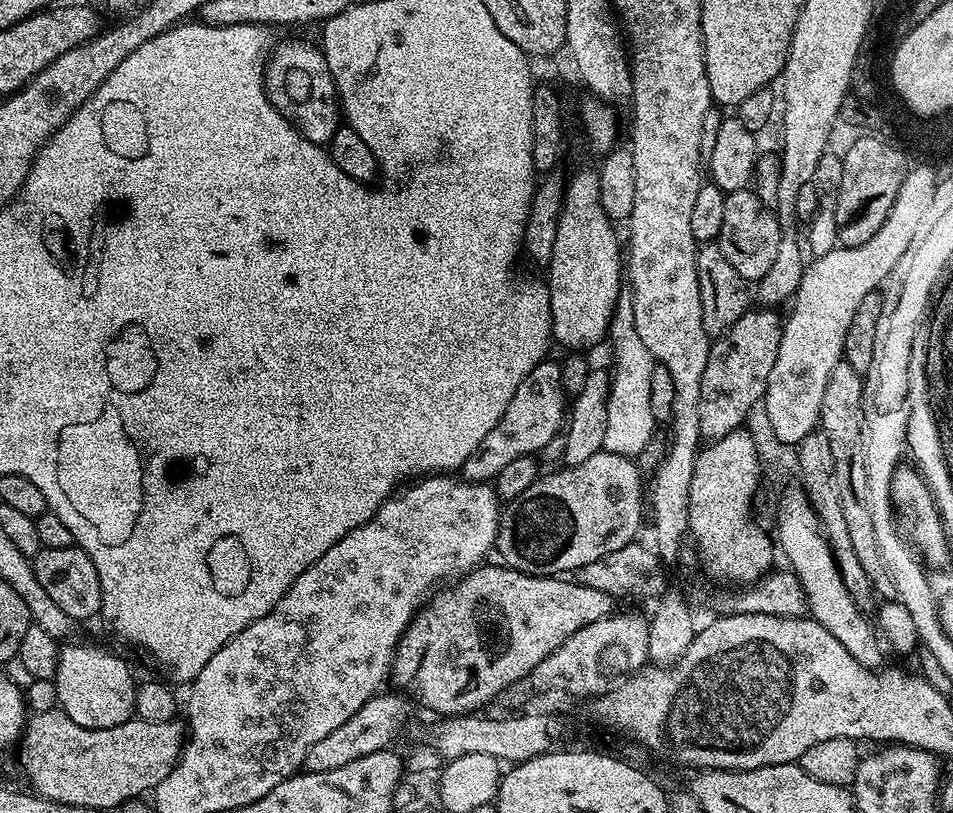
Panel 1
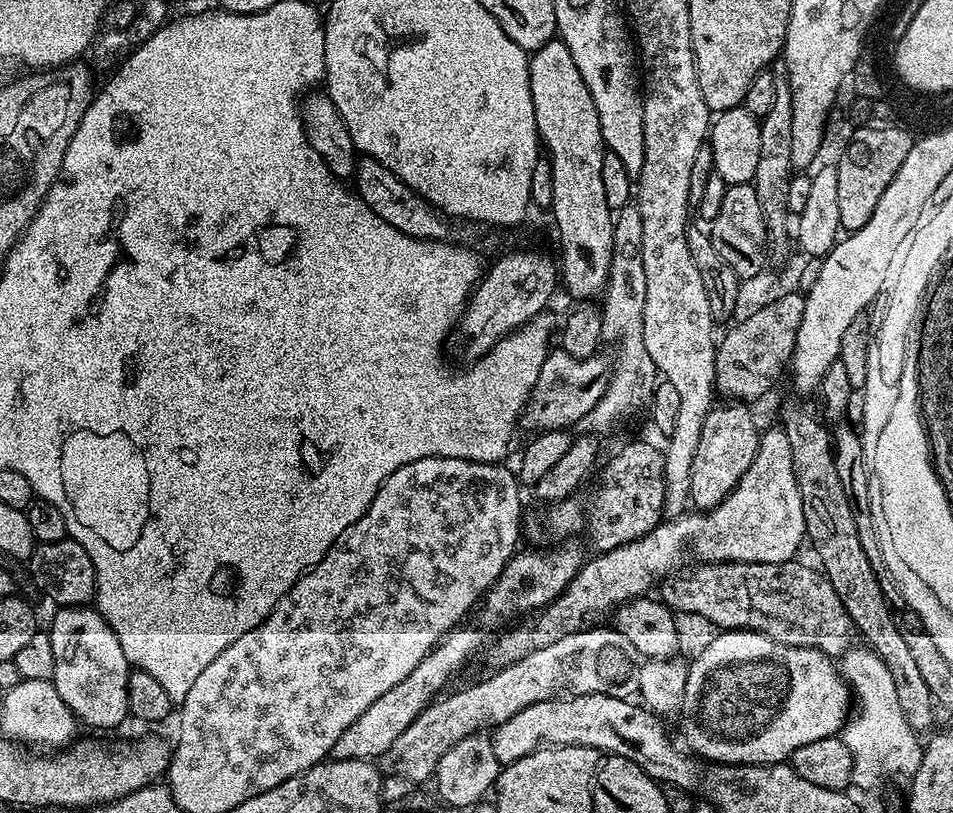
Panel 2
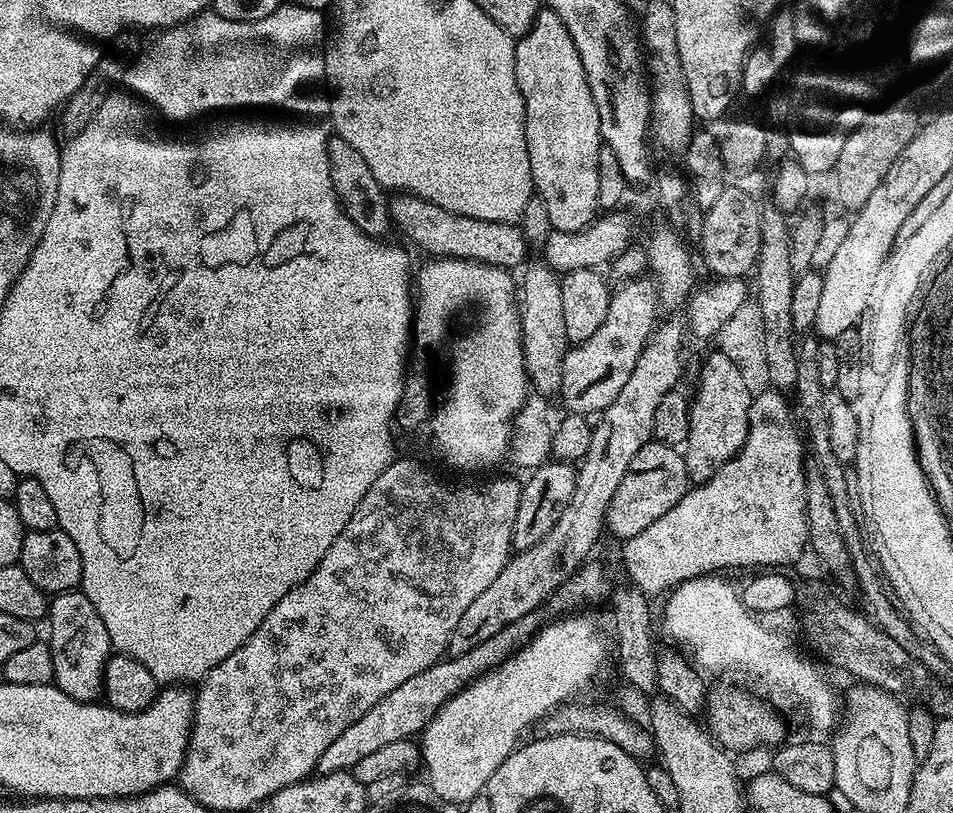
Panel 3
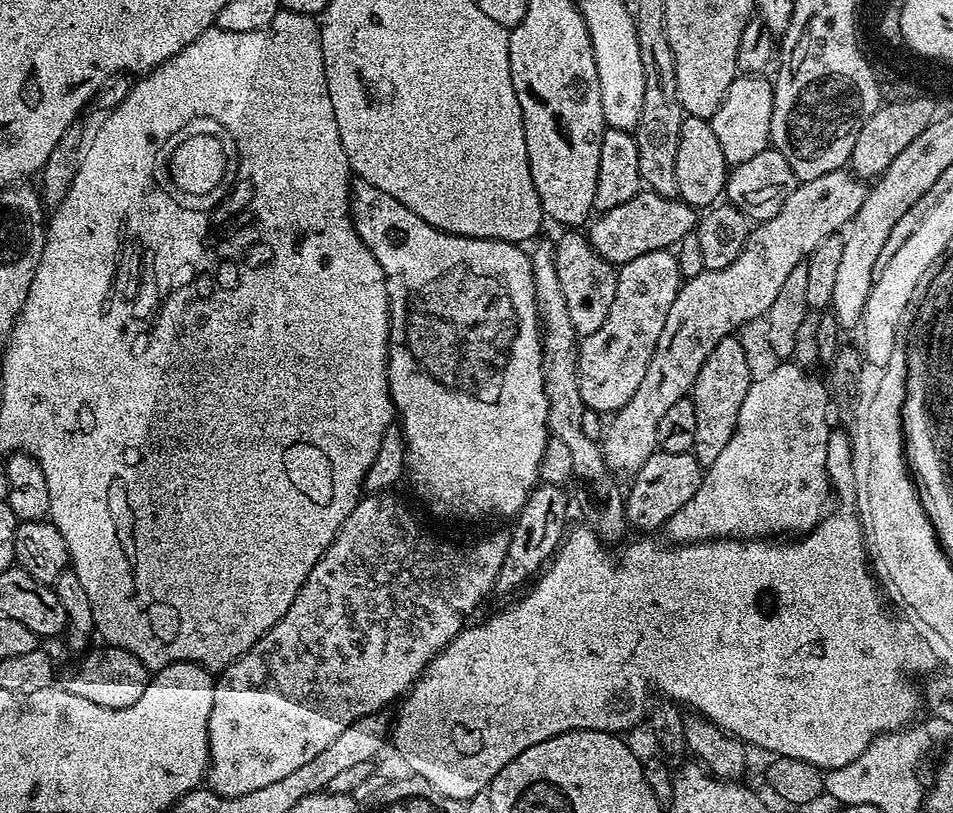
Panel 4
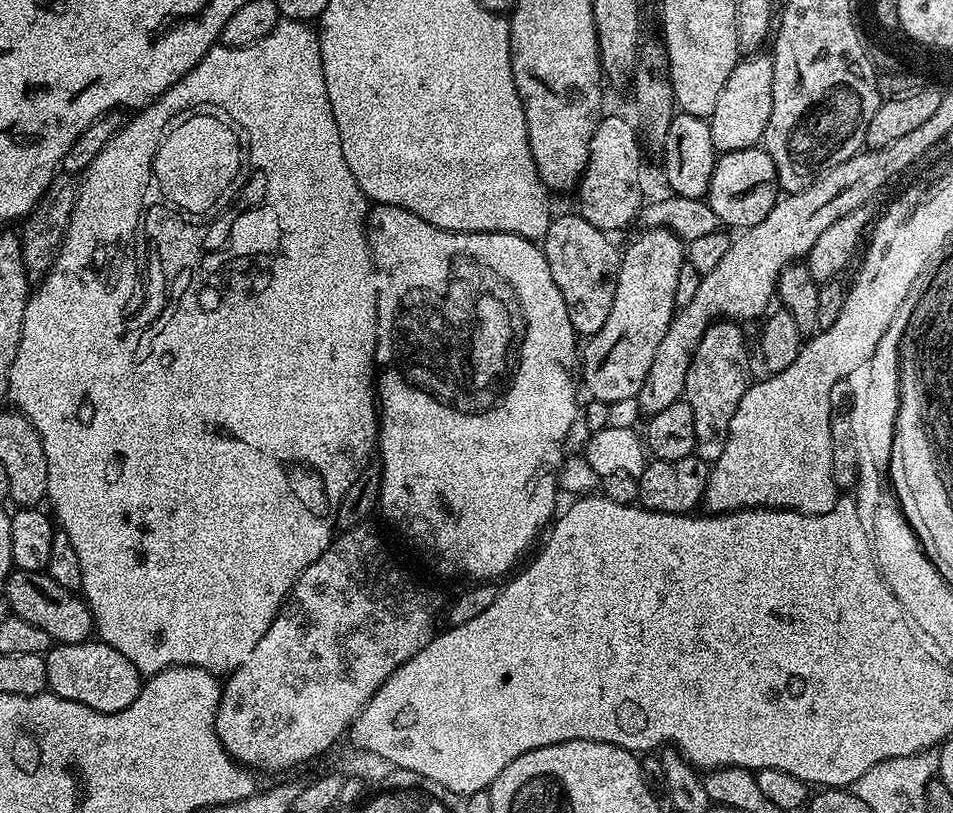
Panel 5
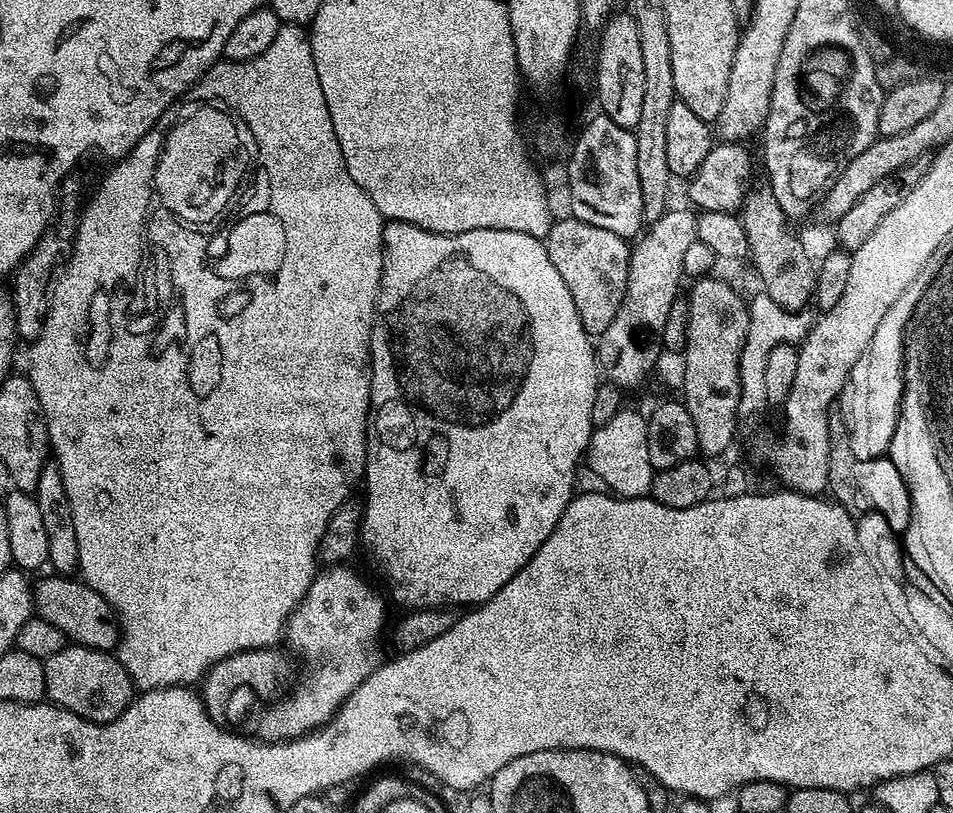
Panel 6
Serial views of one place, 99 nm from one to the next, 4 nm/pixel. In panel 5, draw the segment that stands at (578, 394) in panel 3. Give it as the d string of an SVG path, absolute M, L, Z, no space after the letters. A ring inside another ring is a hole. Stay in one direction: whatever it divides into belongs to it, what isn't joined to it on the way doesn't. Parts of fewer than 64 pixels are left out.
M649 227L644 234L637 238L632 245L627 249L623 249L620 257L620 269L618 270L618 286L614 294L614 306L610 306L610 314L606 318L606 326L602 326L602 330L598 330L592 336L587 337L585 346L582 348L582 368L584 364L584 380L582 376L582 384L588 387L588 396L594 400L601 400L613 406L619 406L623 400L635 401L640 395L642 386L646 382L646 378L650 374L650 366L654 366L654 358L658 354L658 346L662 343L662 338L666 338L666 330L670 326L672 317L677 311L675 306L674 292L677 289L678 272L681 270L684 263L686 263L686 244L683 240L672 232L671 228L666 227Z

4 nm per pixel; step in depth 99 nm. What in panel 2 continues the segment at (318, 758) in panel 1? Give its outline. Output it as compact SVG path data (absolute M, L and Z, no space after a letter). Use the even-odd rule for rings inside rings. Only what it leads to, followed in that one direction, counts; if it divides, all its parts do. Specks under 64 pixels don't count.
M458 626L453 628L432 649L431 654L425 660L418 662L418 666L413 672L406 674L406 678L402 682L398 682L398 686L394 686L394 690L386 690L386 694L382 694L382 698L378 698L378 702L374 702L374 706L370 706L370 710L364 711L362 718L350 722L350 726L342 734L342 738L338 738L338 742L334 742L331 759L372 762L382 754L386 754L386 750L390 750L391 744L402 735L402 730L406 730L406 726L410 726L410 722L414 722L420 717L422 710L426 710L429 704L433 703L447 689L444 687L447 686L448 679L455 672L460 671L481 646L484 640L481 630L476 626L463 628Z

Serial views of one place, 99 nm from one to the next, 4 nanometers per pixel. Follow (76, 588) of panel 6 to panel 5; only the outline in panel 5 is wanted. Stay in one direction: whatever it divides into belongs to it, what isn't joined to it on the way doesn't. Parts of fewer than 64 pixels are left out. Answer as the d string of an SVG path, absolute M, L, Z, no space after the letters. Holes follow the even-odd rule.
M13 570L3 581L3 599L11 615L22 618L26 622L34 622L38 630L46 630L56 644L83 644L93 635L92 610L77 593L66 590L66 586L58 586L54 578L43 572L21 572Z

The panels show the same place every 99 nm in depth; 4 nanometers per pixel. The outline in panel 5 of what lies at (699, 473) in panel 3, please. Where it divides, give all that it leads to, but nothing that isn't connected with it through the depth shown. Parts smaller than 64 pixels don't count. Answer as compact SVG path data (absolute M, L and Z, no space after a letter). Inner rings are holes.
M727 318L717 319L698 342L696 352L692 355L692 365L686 374L686 386L682 399L694 410L694 434L696 435L695 455L709 462L722 458L722 450L726 450L726 438L730 434L730 418L734 418L734 410L738 410L738 402L742 402L742 394L746 394L750 383L748 377L748 344L744 341L744 332L739 323Z

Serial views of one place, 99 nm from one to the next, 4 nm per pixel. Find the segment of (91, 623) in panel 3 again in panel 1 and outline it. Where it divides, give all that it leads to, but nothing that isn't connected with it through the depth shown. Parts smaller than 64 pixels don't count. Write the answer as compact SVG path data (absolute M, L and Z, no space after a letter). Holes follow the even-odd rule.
M72 644L60 649L56 671L56 702L78 726L109 728L136 716L137 677L132 677L128 664L116 652L100 644Z

